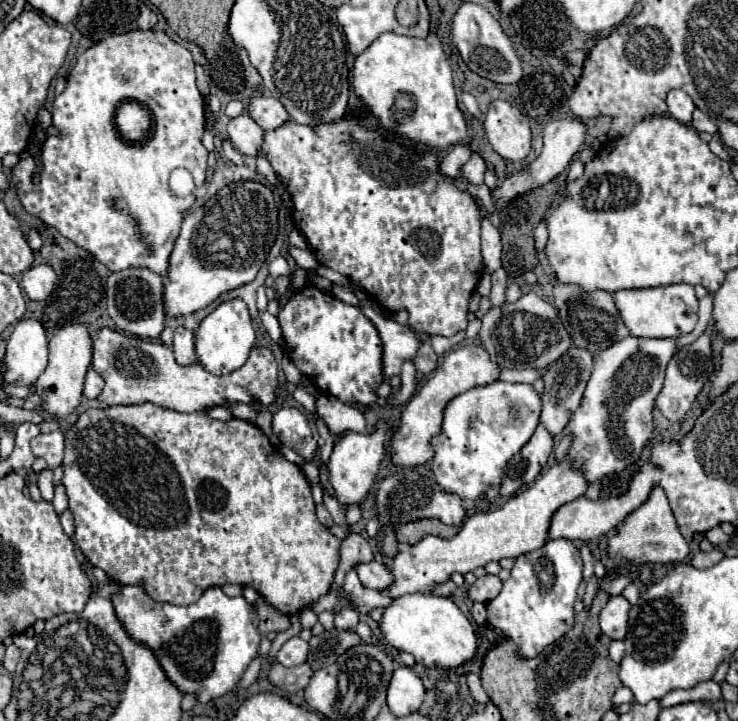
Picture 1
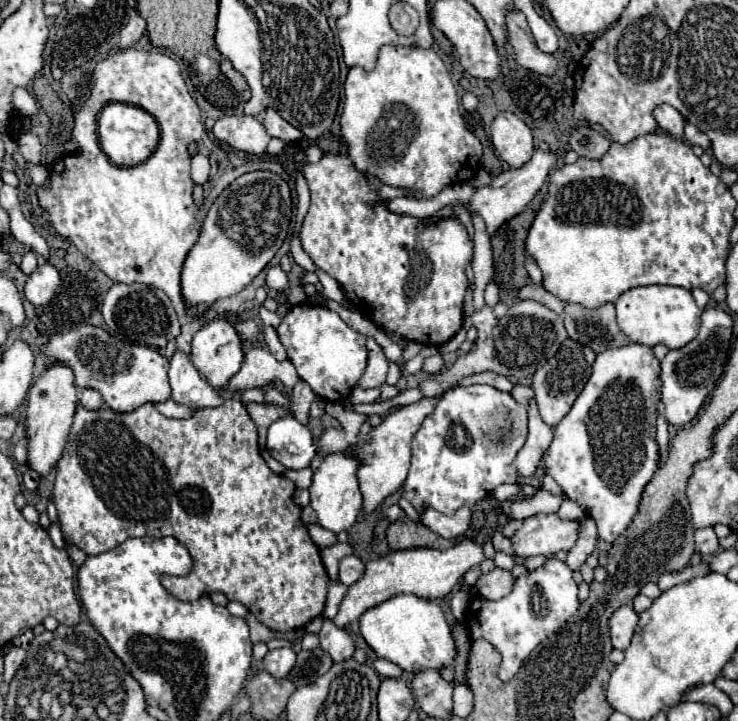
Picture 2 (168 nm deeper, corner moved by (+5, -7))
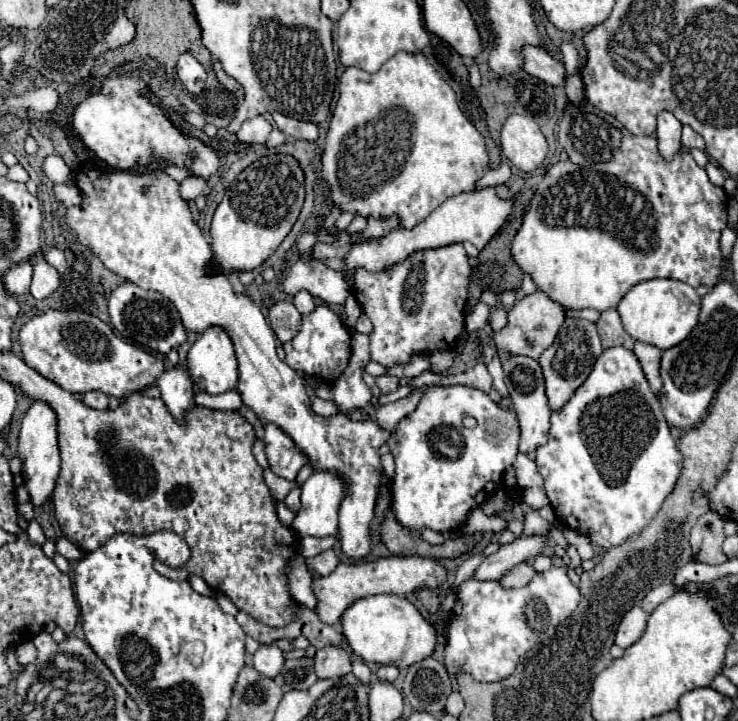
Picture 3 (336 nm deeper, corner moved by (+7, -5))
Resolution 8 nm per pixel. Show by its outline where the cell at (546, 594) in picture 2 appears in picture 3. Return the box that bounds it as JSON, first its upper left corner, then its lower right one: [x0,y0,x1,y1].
[443,567,579,683]

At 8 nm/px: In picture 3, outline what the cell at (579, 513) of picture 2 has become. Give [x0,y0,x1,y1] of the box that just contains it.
[522,511,551,537]

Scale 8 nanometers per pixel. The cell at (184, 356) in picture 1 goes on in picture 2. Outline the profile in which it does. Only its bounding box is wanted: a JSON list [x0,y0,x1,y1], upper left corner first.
[169,349,225,409]

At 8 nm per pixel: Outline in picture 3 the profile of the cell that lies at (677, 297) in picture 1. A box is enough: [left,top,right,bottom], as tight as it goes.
[617,279,701,349]

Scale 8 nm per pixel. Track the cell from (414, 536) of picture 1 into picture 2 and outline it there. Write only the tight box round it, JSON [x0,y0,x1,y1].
[387,517,455,551]

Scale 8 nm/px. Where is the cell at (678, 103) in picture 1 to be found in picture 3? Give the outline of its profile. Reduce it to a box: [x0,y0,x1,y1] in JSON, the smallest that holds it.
[657,111,681,161]

